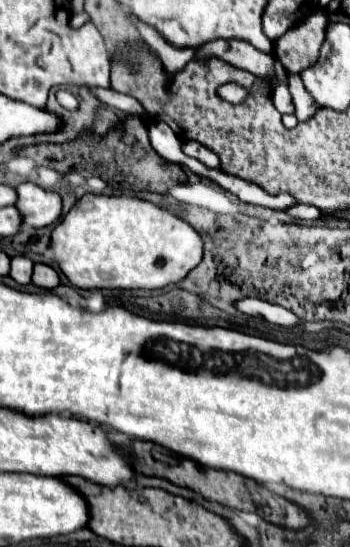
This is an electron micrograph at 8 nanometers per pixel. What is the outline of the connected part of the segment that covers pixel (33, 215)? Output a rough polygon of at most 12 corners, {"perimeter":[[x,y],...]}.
{"perimeter":[[20,184],[16,208],[24,224],[44,228],[60,220],[62,196]]}

